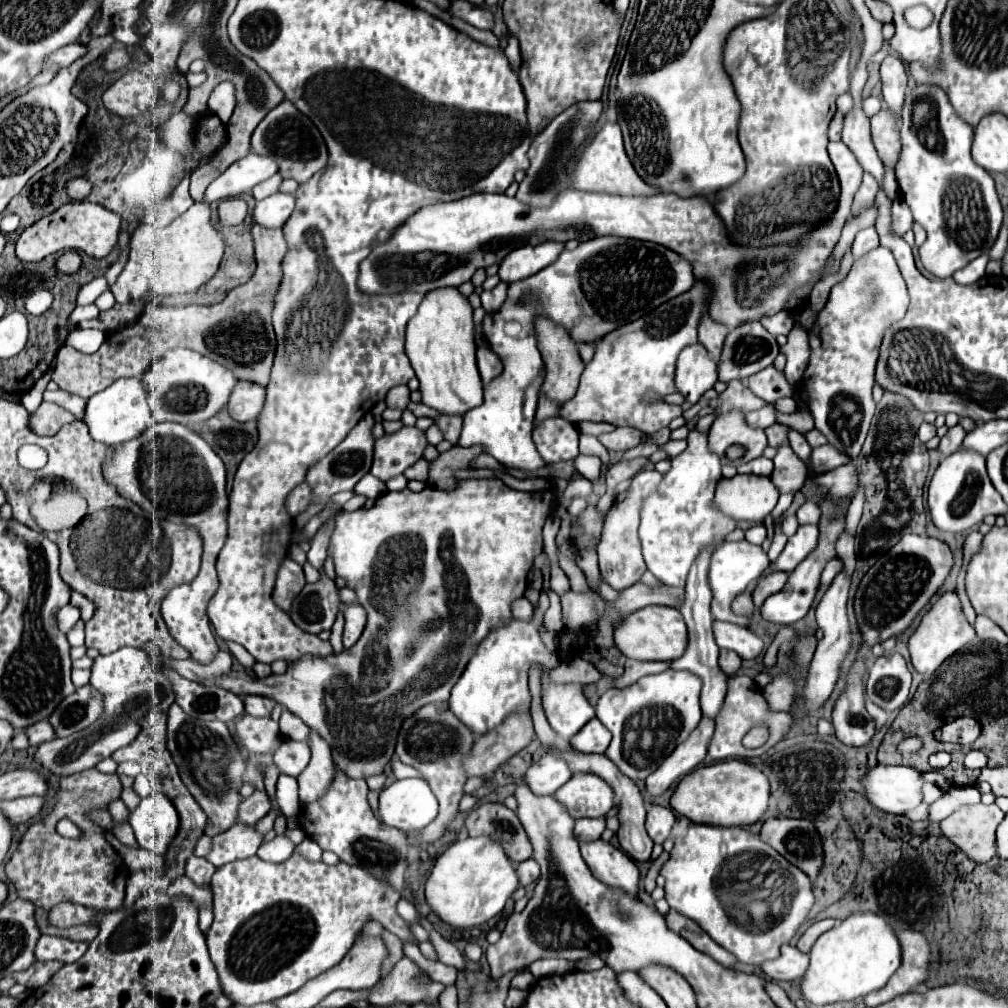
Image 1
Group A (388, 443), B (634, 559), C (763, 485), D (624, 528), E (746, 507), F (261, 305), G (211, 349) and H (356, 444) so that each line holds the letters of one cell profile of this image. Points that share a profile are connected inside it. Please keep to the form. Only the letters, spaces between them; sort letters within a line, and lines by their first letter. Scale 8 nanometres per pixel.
A
B D
C E
F G
H

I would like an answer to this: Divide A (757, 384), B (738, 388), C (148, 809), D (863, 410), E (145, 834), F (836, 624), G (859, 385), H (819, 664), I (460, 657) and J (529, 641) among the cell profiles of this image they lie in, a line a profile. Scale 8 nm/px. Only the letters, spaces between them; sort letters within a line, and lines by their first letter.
A
B
C E
D G
F H
I
J

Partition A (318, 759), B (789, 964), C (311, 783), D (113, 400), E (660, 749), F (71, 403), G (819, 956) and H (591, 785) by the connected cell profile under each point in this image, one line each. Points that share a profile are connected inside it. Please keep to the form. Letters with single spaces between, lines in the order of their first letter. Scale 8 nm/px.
A C
B
D
E
F
G
H

